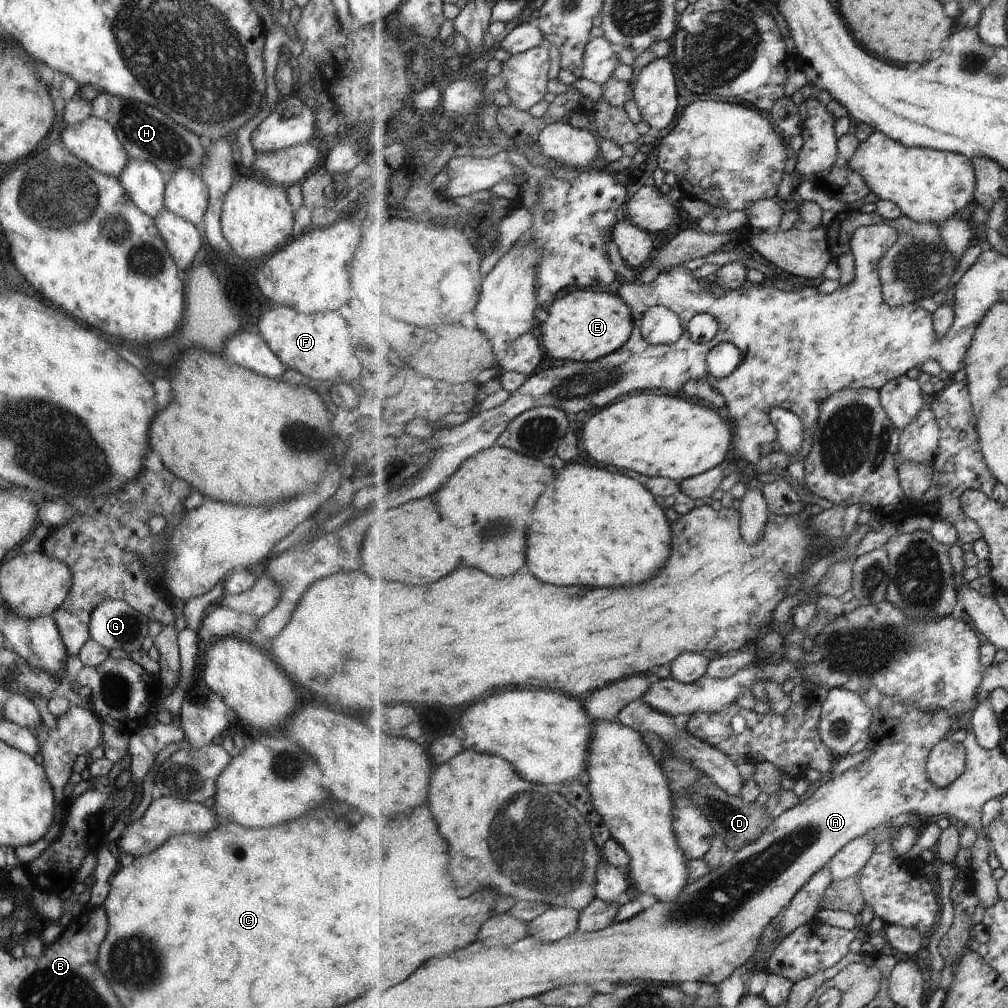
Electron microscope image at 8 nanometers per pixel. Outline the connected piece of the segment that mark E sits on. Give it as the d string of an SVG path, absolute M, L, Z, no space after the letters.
M576 290L557 300L548 312L549 319L543 325L547 354L565 362L601 360L624 348L637 328L637 317L630 304L622 296L608 292Z

